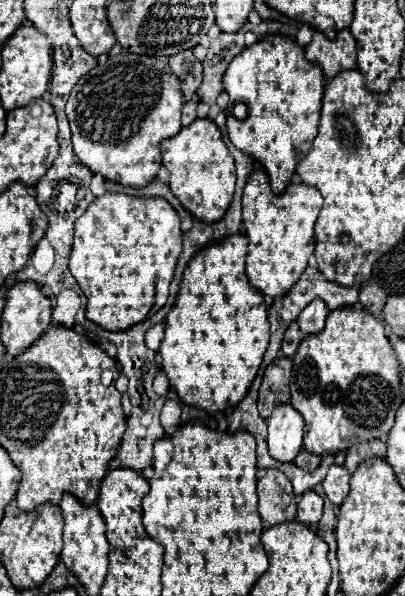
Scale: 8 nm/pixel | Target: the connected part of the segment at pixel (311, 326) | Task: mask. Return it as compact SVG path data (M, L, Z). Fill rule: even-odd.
M315 300L313 304L303 308L301 316L297 316L297 324L303 334L311 336L311 334L317 334L325 328L327 314L329 314L329 310L325 308L325 304L321 304L321 300Z

